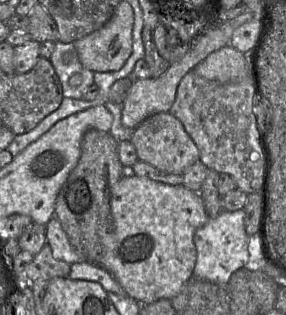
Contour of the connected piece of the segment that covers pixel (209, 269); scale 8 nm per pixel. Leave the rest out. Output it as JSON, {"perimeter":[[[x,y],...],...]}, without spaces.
{"perimeter":[[[244,209],[223,210],[216,218],[210,218],[194,234],[197,260],[193,276],[226,286],[231,275],[250,261],[249,238],[245,230]]]}

